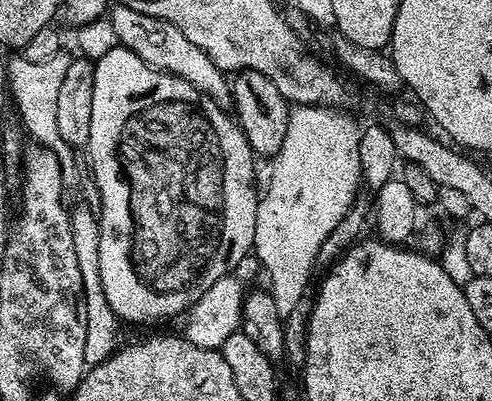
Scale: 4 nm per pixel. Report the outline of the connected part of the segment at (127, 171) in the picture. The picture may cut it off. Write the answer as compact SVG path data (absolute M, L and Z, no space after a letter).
M116 45L109 49L105 57L94 60L94 72L92 121L85 151L91 154L91 171L95 174L95 187L99 190L97 216L100 229L100 279L105 300L124 324L155 323L158 319L182 316L203 296L205 289L211 288L216 281L221 281L221 277L232 274L236 270L234 267L246 255L252 254L260 200L257 191L255 195L256 156L238 122L224 108L202 95L193 85L189 85L189 81L145 65L145 61L141 61L141 57L137 57L137 53L129 48Z

